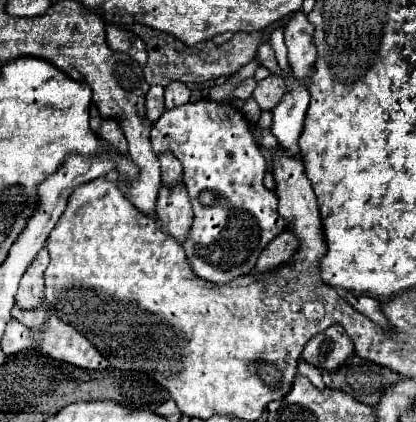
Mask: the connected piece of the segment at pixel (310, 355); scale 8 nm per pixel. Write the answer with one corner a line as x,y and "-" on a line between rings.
335,324
327,328
323,334
317,334
311,338
301,354
301,358
315,368
323,370
337,370
345,364
345,360
353,354
353,342
343,330
343,326

